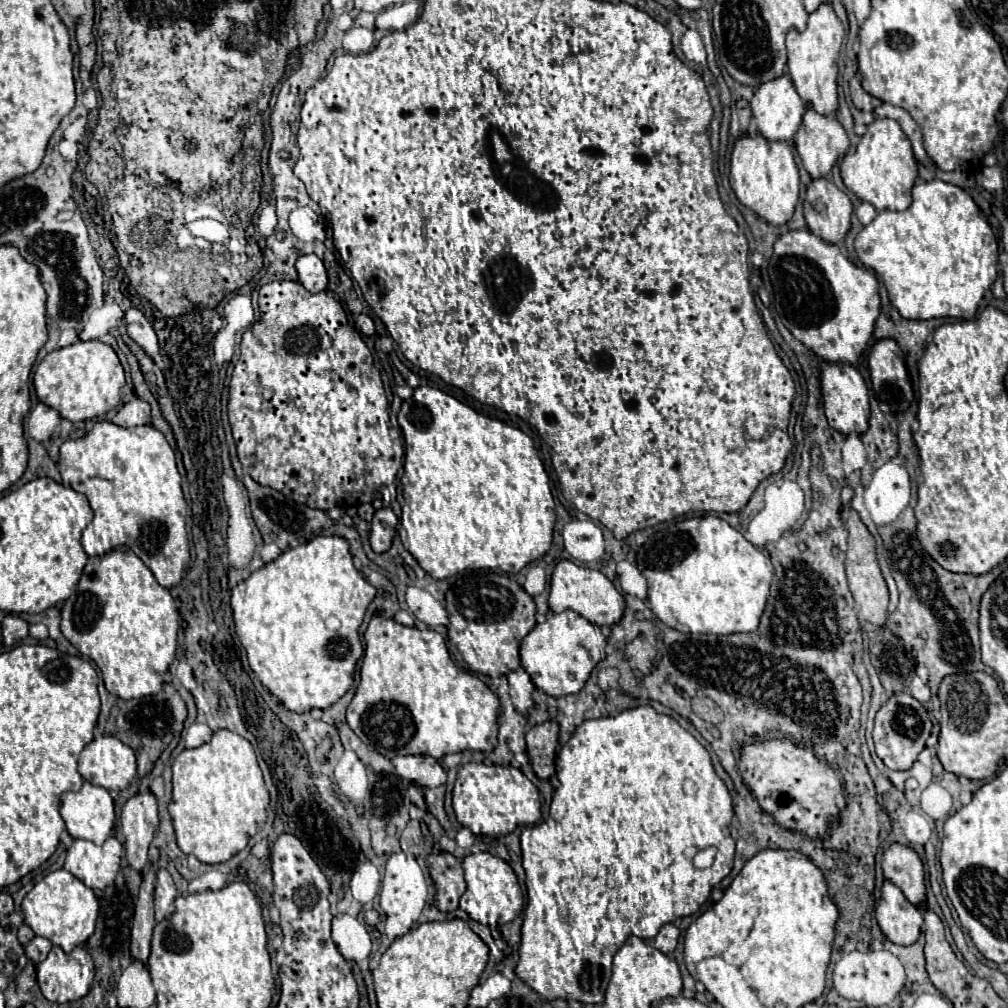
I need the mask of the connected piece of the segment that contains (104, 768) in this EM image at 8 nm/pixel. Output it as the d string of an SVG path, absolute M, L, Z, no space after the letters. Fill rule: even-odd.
M98 736L80 752L78 772L106 790L124 790L136 776L136 754L116 736Z

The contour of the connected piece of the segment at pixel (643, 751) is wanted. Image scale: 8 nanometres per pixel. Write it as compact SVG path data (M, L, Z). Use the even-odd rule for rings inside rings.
M638 706L638 708L632 708L632 710L624 710L624 712L616 714L616 716L606 716L606 718L582 722L582 724L576 728L576 732L572 734L572 738L570 738L570 740L564 744L564 748L560 750L560 754L558 754L558 758L556 758L556 774L558 774L560 786L558 786L558 790L554 792L554 798L552 798L552 804L550 804L550 816L548 816L544 822L525 827L524 832L520 835L522 866L524 866L524 870L526 870L526 892L528 892L528 902L526 902L526 910L524 910L524 922L522 922L522 944L520 944L520 950L518 950L518 952L520 952L520 960L518 960L518 966L516 966L516 976L518 976L522 982L526 982L532 990L536 990L544 1000L550 1000L550 1002L552 1002L552 1000L578 1000L578 1002L582 1002L582 1004L600 1004L600 1002L604 1002L604 992L606 992L606 986L608 986L610 976L612 976L612 958L614 958L616 950L624 944L624 940L626 940L628 936L638 936L638 938L642 938L642 940L652 940L664 924L670 924L670 922L674 922L676 918L684 918L684 916L690 916L690 914L698 912L700 906L708 900L710 890L712 890L722 878L726 878L726 876L730 874L730 870L732 870L732 860L734 860L734 840L732 840L732 836L730 836L730 820L732 820L732 816L734 816L732 798L730 798L730 794L728 794L726 784L724 784L724 782L720 780L720 776L714 772L708 750L706 750L690 732L686 732L676 720L668 718L666 714L658 714L652 706ZM708 846L716 846L716 848L718 848L716 858L714 858L714 864L712 864L710 868L706 868L706 870L694 868L694 864L692 864L694 854L696 854L698 850L708 848Z

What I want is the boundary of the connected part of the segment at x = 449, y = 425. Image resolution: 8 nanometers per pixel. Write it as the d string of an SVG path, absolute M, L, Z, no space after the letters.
M420 386L414 390L410 400L404 400L400 412L398 412L398 424L404 434L404 476L402 476L402 514L400 525L406 535L400 535L403 546L418 560L418 564L436 580L454 576L464 570L492 570L492 572L504 572L504 574L518 574L524 566L528 566L534 560L540 560L550 544L552 544L552 530L554 530L554 498L550 492L550 478L542 466L542 460L530 436L526 436L522 430L512 428L500 420L488 418L478 414L476 410L468 408L466 404L458 402L456 398L448 396L446 392L430 386Z

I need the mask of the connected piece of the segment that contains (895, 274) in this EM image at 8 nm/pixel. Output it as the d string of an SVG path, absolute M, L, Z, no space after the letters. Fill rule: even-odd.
M934 178L930 182L918 180L912 188L912 206L904 212L892 212L892 210L880 212L868 226L864 226L858 232L858 236L854 240L854 248L856 248L856 254L858 254L860 262L864 266L872 268L876 272L876 276L884 282L884 286L888 290L888 296L890 296L890 302L898 308L900 316L910 318L910 320L930 320L930 318L966 318L966 320L970 320L970 318L976 316L978 304L984 298L984 292L990 290L990 286L994 284L994 280L998 276L998 242L996 242L996 236L994 236L990 224L980 216L980 210L978 210L976 202L972 200L972 196L968 192L964 192L962 188L958 188L954 184L942 182L938 178Z

